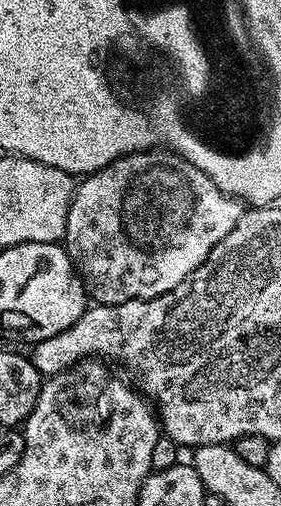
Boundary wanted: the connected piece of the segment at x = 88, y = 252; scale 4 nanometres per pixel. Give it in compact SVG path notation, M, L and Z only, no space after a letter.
M161 154L131 157L126 161L117 157L111 165L81 179L68 207L64 248L82 278L89 300L100 305L148 301L185 286L212 247L236 227L244 211L242 203L219 196L197 169Z

